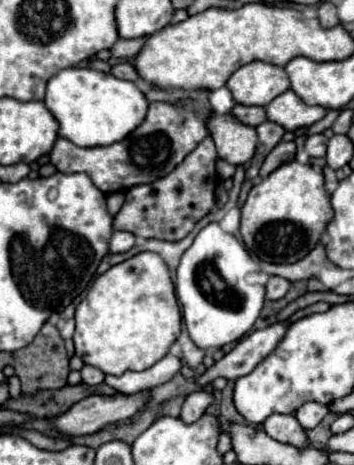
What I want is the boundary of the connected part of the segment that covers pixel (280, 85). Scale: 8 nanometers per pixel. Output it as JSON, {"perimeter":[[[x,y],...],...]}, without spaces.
{"perimeter":[[[253,61],[239,67],[227,81],[235,103],[241,105],[269,105],[277,95],[289,89],[289,77],[283,67]]]}

